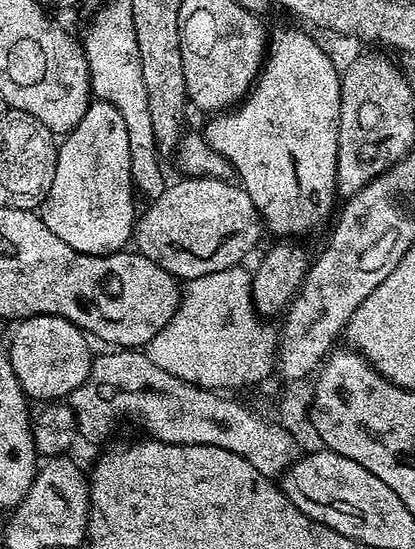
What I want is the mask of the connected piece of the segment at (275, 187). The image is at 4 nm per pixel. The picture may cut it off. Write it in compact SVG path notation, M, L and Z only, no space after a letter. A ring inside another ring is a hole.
M284 26L281 30L271 31L271 41L266 46L266 57L263 67L260 71L259 78L256 79L251 90L248 91L246 97L235 108L229 109L227 112L217 113L208 122L208 127L202 130L204 139L219 152L224 159L232 165L235 177L238 179L239 185L243 186L246 193L250 196L250 200L254 200L254 208L260 214L261 223L272 234L280 234L276 236L292 236L288 234L308 234L311 230L316 230L328 217L332 214L332 205L338 202L336 192L336 157L338 156L338 128L340 127L340 75L341 71L336 70L336 66L332 63L332 58L307 34L309 31L295 30L292 26Z

